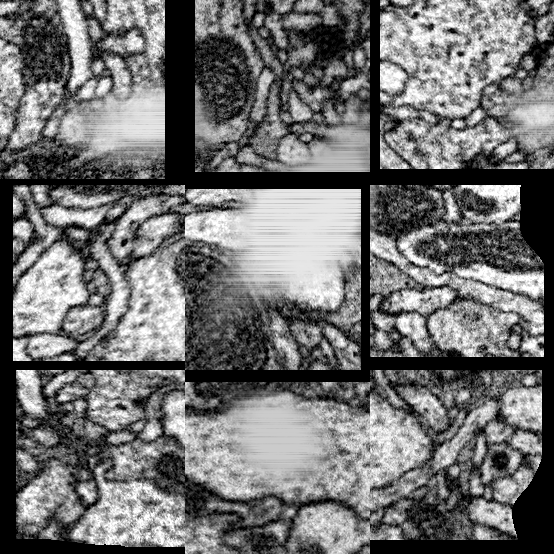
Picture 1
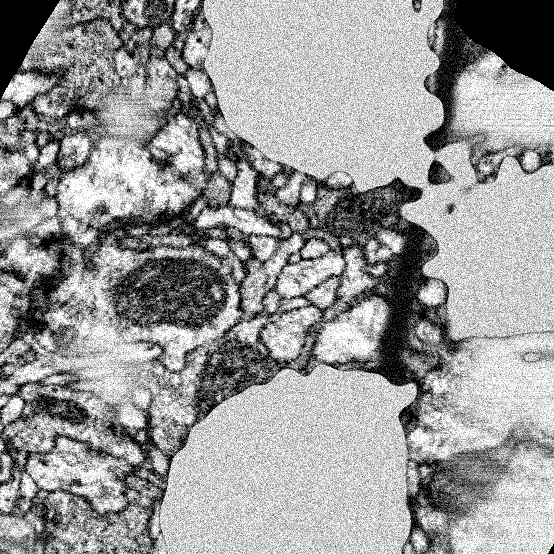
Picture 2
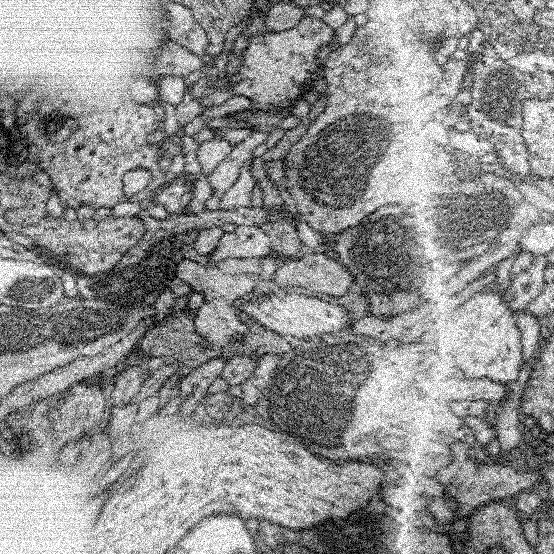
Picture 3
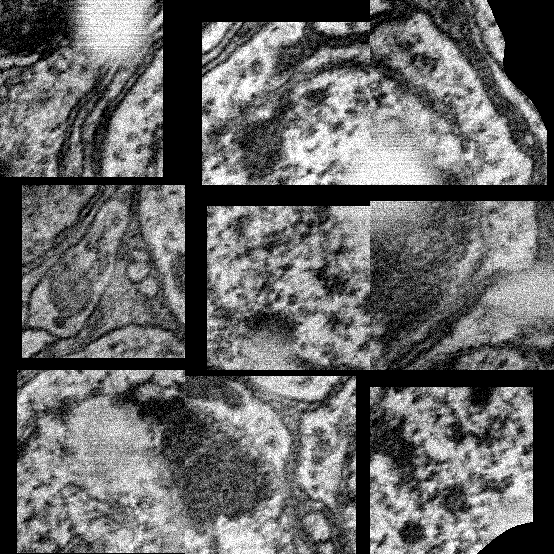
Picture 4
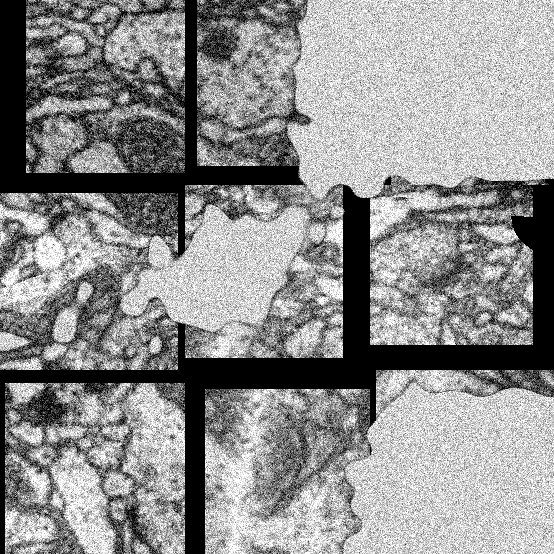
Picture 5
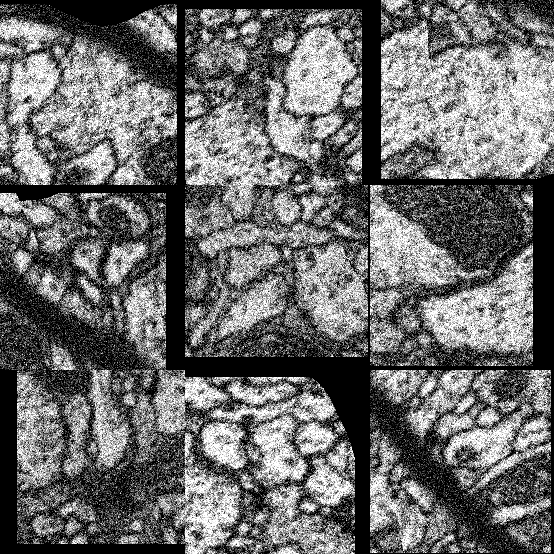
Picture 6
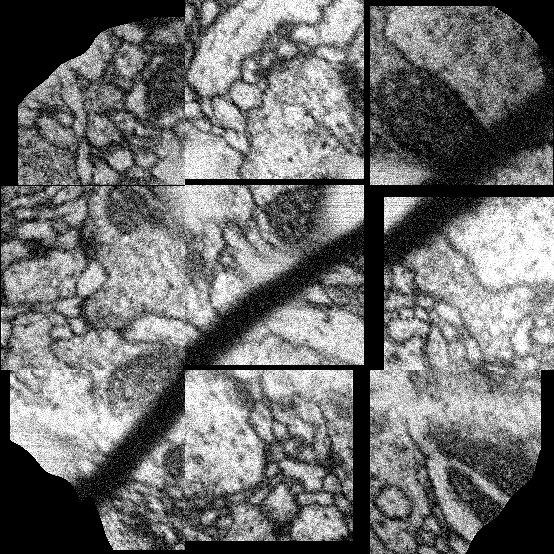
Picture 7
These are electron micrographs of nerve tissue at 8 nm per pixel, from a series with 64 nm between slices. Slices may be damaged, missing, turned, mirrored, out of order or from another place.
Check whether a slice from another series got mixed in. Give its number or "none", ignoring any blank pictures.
4

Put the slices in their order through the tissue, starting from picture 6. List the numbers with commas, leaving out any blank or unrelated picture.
6, 1, 3, 2, 5, 7

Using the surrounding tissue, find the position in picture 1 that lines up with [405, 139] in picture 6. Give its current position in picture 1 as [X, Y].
[265, 490]

